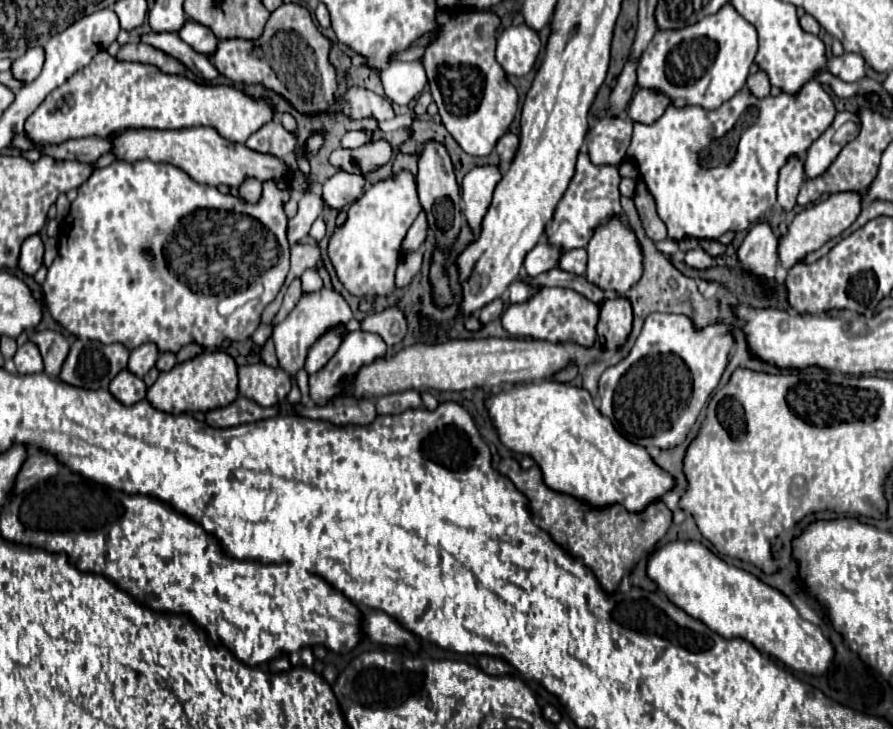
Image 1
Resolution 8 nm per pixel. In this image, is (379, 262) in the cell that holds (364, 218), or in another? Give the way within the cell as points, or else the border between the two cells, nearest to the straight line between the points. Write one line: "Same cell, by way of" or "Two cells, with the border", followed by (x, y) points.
Same cell, by way of (373, 264)

